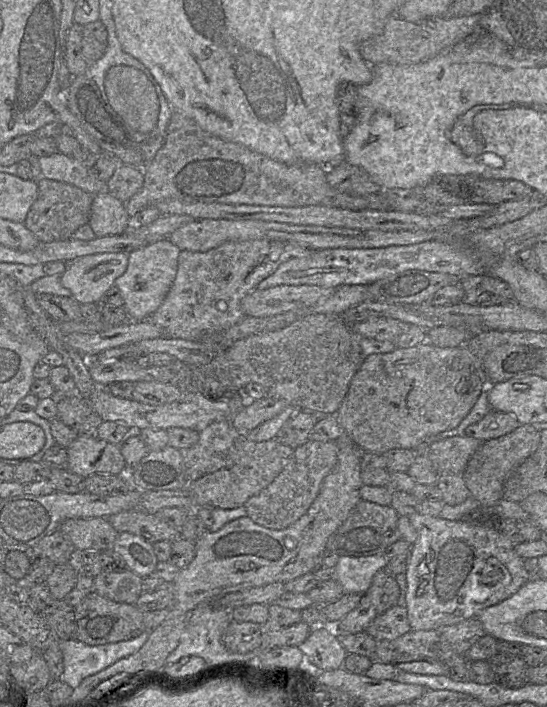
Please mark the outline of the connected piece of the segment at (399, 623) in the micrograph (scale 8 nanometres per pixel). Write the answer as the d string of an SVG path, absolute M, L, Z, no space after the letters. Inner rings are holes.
M395 605L378 615L365 629L365 632L377 641L390 641L410 630L406 608Z

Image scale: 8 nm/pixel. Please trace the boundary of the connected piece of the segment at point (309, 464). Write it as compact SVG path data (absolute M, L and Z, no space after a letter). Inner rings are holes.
M311 441L294 449L281 473L258 494L249 498L244 507L255 523L275 530L285 529L299 520L319 494L325 477L334 469L338 460L337 441Z

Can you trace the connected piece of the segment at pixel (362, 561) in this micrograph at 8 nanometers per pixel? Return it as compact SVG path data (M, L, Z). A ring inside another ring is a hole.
M382 554L339 556L333 580L341 585L344 594L364 594L376 572L383 569L388 561Z

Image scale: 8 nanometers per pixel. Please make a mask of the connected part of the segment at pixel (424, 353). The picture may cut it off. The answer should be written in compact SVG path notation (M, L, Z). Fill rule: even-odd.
M423 342L410 348L395 348L389 353L378 353L367 356L359 370L353 376L348 392L335 415L345 433L353 440L355 445L364 452L384 454L391 449L415 449L428 438L441 432L456 428L469 413L481 392L487 389L487 387L488 379L481 362L466 346L438 347Z

